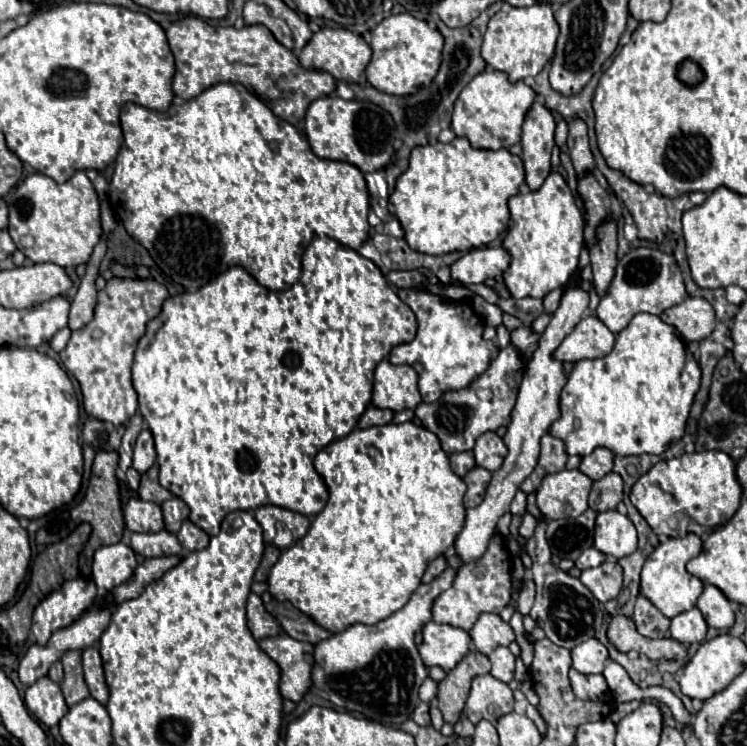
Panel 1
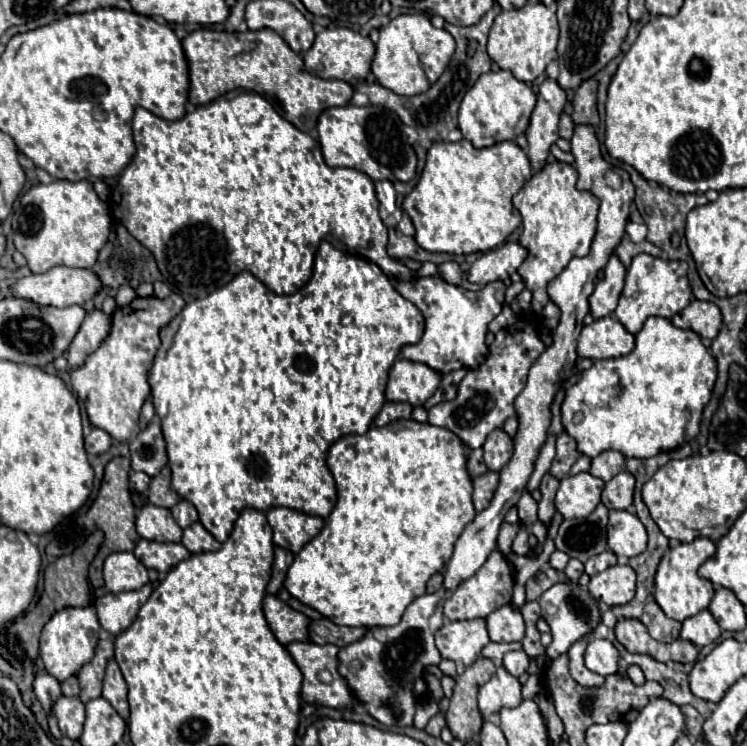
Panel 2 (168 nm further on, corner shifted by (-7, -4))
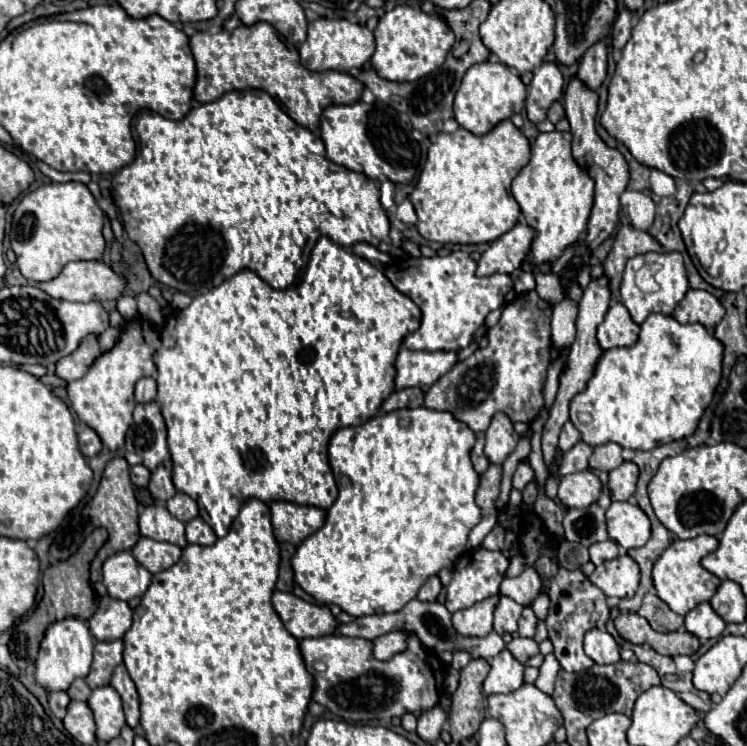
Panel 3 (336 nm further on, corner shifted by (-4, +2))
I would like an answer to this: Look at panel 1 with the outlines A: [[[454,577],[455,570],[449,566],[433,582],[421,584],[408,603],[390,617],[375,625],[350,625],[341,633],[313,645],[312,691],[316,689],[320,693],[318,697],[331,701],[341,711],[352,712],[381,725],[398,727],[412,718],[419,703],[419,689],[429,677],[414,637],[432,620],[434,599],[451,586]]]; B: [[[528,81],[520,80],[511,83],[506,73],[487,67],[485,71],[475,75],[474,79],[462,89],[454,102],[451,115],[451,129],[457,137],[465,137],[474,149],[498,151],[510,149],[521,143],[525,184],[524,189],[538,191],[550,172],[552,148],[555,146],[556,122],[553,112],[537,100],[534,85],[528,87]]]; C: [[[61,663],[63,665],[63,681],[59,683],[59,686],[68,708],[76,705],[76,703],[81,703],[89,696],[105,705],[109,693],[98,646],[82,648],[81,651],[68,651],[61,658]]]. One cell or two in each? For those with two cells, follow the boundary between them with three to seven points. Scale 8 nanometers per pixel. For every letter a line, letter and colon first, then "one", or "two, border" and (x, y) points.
A: one
B: two, border (536, 99), (527, 111), (521, 125), (521, 142)
C: two, border (80, 651), (82, 674), (90, 695)

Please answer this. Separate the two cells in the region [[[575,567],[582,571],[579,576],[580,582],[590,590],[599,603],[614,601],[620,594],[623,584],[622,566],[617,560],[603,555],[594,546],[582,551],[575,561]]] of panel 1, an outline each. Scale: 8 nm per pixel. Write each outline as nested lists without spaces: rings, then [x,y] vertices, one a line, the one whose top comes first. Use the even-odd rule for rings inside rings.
[[[591,546],[589,549],[582,551],[578,559],[575,561],[575,567],[578,567],[580,570],[598,567],[598,565],[601,565],[601,563],[608,558],[607,555],[603,555],[603,553],[595,549],[594,546]]]
[[[608,558],[598,567],[581,571],[580,582],[590,590],[591,595],[594,595],[599,603],[605,604],[614,601],[616,596],[620,594],[623,584],[623,570],[617,560]]]

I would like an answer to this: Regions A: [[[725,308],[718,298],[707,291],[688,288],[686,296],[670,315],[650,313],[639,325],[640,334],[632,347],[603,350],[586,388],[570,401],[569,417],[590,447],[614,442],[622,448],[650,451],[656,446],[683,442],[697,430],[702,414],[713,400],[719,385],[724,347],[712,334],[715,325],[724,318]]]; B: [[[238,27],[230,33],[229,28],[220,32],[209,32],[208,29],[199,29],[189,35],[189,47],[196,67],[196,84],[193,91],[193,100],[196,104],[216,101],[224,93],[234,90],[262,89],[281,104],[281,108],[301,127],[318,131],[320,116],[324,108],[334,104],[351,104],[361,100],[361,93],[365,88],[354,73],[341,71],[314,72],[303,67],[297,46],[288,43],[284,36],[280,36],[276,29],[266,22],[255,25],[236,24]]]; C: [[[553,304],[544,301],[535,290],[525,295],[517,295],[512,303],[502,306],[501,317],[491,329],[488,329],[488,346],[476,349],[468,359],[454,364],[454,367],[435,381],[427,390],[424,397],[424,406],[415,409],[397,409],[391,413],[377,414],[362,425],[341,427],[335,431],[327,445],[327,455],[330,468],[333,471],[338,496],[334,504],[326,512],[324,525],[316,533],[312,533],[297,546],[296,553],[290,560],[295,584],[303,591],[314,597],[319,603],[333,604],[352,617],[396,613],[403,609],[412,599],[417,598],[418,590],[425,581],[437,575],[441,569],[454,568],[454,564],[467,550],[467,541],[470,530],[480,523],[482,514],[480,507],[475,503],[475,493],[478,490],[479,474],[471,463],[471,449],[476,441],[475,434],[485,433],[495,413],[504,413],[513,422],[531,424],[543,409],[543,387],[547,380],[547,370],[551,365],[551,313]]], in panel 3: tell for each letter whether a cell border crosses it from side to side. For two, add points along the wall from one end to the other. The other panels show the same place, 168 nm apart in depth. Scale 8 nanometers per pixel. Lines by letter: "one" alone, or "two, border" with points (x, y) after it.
A: two, border (670, 314), (679, 322), (699, 322), (711, 331)
B: one
C: two, border (424, 406), (435, 410), (446, 410), (457, 420), (463, 422), (474, 434)

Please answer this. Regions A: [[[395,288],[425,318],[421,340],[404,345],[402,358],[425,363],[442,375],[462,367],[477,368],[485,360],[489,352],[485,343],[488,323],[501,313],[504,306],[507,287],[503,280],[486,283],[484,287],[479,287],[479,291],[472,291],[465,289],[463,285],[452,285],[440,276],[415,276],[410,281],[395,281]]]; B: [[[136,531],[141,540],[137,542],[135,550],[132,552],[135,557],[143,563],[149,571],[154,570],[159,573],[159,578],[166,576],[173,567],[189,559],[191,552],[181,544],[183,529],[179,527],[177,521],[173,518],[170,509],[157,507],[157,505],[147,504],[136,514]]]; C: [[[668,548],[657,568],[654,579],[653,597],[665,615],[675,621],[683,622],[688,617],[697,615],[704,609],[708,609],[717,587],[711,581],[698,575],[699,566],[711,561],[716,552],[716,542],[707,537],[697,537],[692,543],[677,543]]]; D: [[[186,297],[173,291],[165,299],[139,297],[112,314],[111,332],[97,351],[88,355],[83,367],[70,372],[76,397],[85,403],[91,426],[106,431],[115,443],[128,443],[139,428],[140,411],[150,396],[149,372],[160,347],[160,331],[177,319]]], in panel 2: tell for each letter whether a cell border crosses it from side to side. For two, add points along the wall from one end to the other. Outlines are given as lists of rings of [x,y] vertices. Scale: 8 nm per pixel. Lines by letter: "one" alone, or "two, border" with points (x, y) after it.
A: one
B: two, border (141, 538), (160, 542), (180, 542)
C: one
D: one

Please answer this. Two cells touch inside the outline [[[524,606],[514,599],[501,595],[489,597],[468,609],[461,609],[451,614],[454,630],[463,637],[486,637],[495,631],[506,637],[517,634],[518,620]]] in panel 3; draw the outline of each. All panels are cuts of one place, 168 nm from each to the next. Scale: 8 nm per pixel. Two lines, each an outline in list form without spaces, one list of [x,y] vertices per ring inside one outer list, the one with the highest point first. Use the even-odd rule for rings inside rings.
[[[505,595],[498,598],[498,604],[496,604],[493,614],[493,631],[503,637],[507,636],[506,633],[510,633],[508,636],[515,635],[518,631],[518,620],[520,620],[524,606]]]
[[[489,597],[468,609],[451,614],[454,630],[463,637],[486,637],[493,630],[493,614],[499,598]]]

